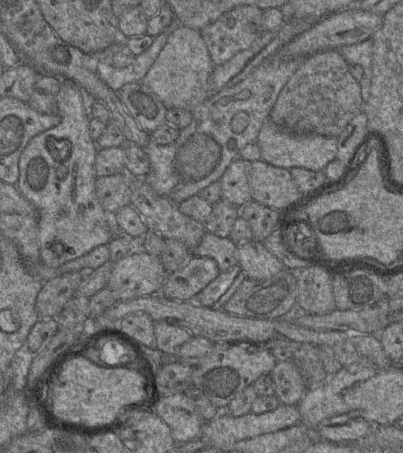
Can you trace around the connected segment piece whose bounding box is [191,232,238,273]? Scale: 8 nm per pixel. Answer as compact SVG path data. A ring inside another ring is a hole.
M206 232L200 244L191 250L192 256L209 257L216 261L220 273L238 264L237 244L230 238L222 238Z

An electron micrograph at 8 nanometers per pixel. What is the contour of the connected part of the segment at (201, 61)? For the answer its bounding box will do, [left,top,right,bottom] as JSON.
[141,25,214,112]

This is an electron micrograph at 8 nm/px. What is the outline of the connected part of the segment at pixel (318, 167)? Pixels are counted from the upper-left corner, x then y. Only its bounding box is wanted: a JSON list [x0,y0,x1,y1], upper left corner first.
[257,119,337,171]

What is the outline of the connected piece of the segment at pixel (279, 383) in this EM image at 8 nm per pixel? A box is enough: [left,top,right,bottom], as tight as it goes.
[270,361,306,405]

